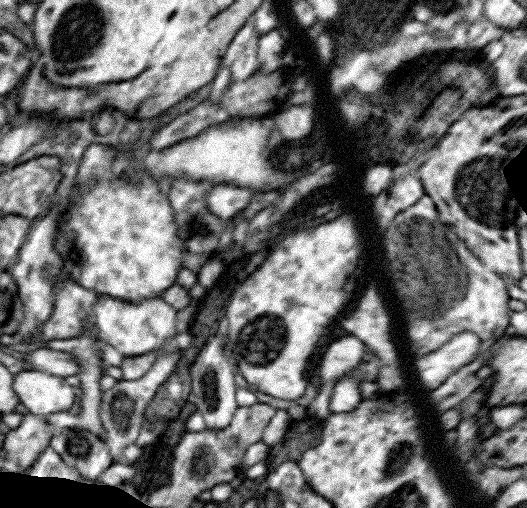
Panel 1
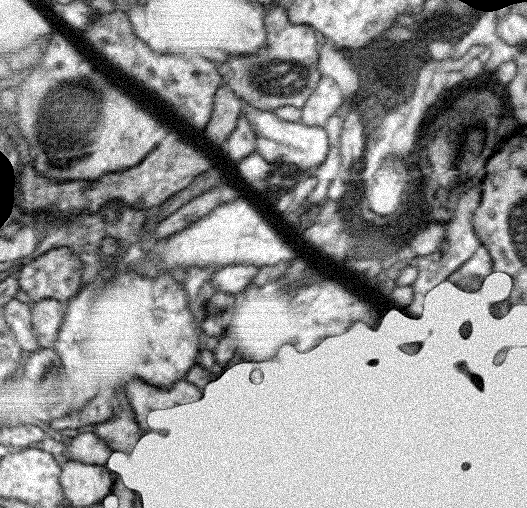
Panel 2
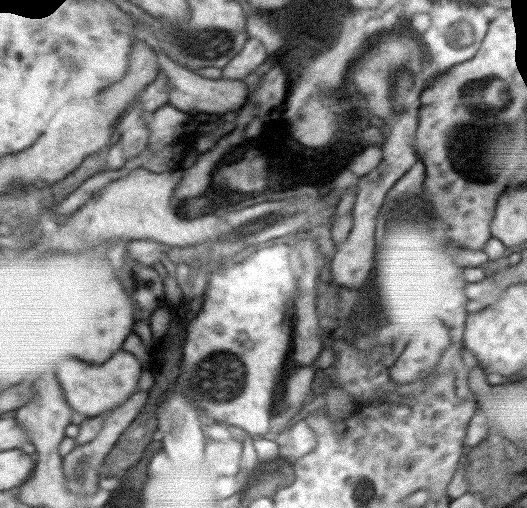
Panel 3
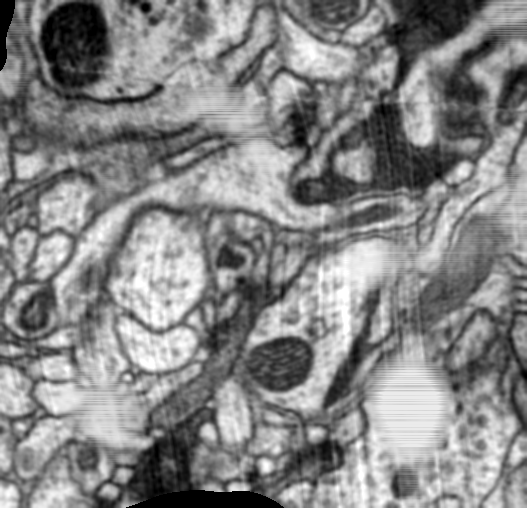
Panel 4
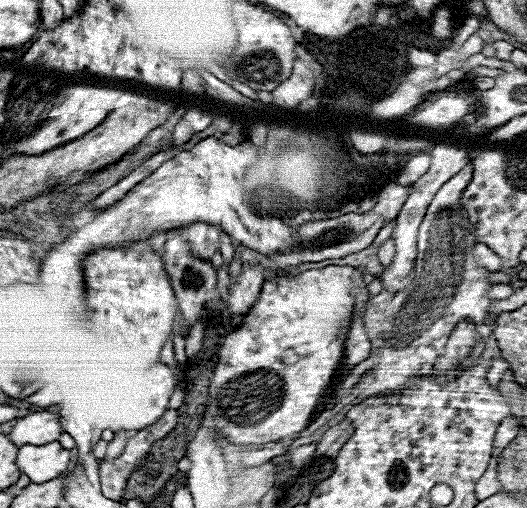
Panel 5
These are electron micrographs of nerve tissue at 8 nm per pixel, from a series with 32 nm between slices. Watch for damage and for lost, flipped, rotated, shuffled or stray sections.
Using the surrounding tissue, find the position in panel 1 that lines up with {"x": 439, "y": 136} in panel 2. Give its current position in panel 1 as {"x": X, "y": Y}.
{"x": 414, "y": 88}

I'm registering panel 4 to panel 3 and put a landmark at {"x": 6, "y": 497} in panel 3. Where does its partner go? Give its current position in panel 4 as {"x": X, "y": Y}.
{"x": 61, "y": 423}

